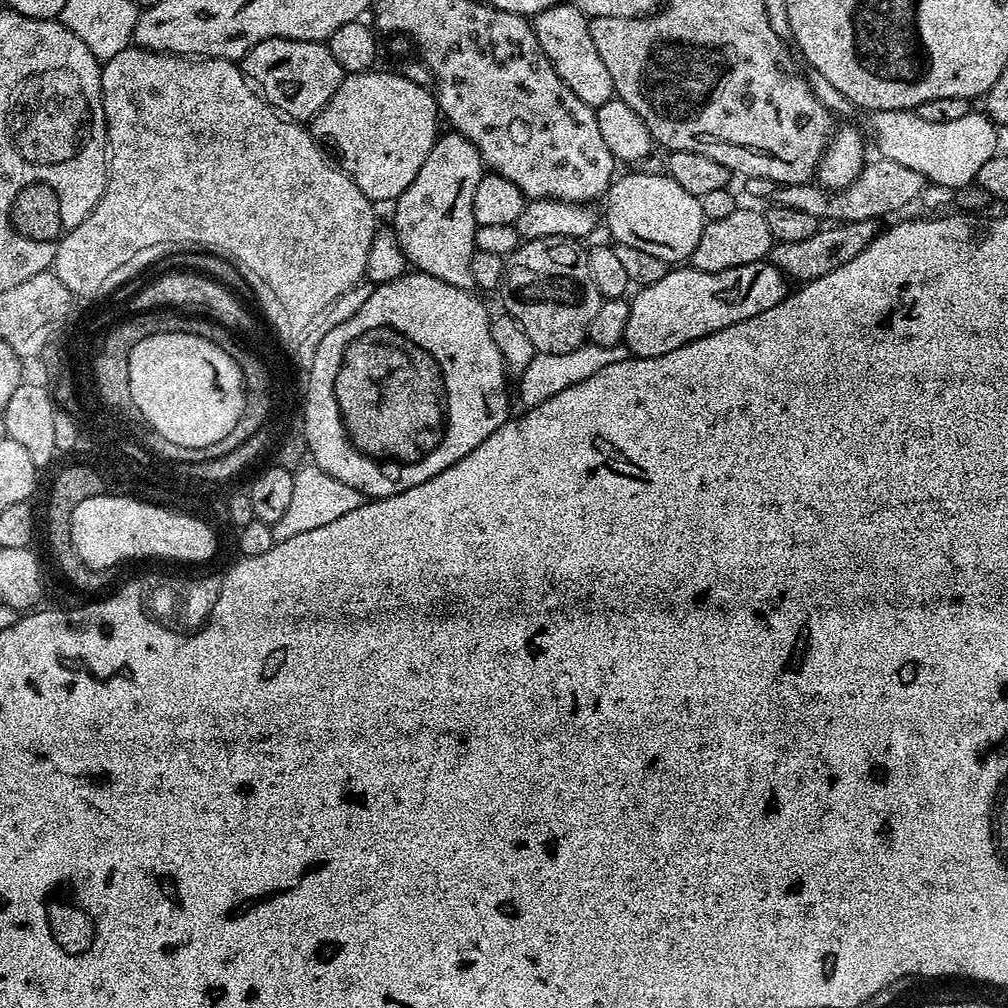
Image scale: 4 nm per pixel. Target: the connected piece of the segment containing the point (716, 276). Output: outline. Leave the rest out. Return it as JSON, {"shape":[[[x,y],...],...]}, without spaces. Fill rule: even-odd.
{"shape":[[[767,259],[721,272],[676,266],[658,278],[658,282],[643,285],[637,291],[640,293],[631,297],[623,345],[633,357],[642,360],[670,354],[678,346],[686,346],[706,334],[734,326],[734,322],[746,322],[746,318],[754,318],[754,314],[762,314],[770,306],[778,306],[789,291],[789,281]]]}

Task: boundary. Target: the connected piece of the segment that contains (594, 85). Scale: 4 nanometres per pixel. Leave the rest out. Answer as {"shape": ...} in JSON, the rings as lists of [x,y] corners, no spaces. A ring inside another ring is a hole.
{"shape":[[[558,2],[552,8],[542,10],[536,16],[531,17],[530,23],[534,34],[538,38],[538,46],[546,54],[546,58],[554,66],[558,78],[582,98],[591,108],[602,106],[602,102],[610,102],[616,96],[614,90],[614,78],[610,78],[610,70],[602,62],[594,47],[594,38],[590,38],[589,17],[572,5],[571,2]]]}

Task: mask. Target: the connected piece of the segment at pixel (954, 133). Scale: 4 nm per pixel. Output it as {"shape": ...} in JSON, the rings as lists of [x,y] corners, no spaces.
{"shape":[[[882,110],[871,113],[870,119],[883,159],[918,170],[929,185],[937,184],[940,188],[955,190],[973,183],[978,170],[998,152],[997,125],[983,111],[970,110],[966,118],[954,122],[925,122],[915,110]]]}

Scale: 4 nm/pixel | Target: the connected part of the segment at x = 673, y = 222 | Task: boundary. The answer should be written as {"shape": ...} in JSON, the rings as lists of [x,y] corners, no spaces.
{"shape":[[[639,170],[629,172],[632,172],[629,176],[617,175],[606,193],[611,239],[616,244],[646,250],[654,254],[654,258],[669,262],[687,261],[694,246],[698,246],[698,238],[702,238],[706,223],[700,197],[682,190],[682,186],[667,174],[655,176]]]}

